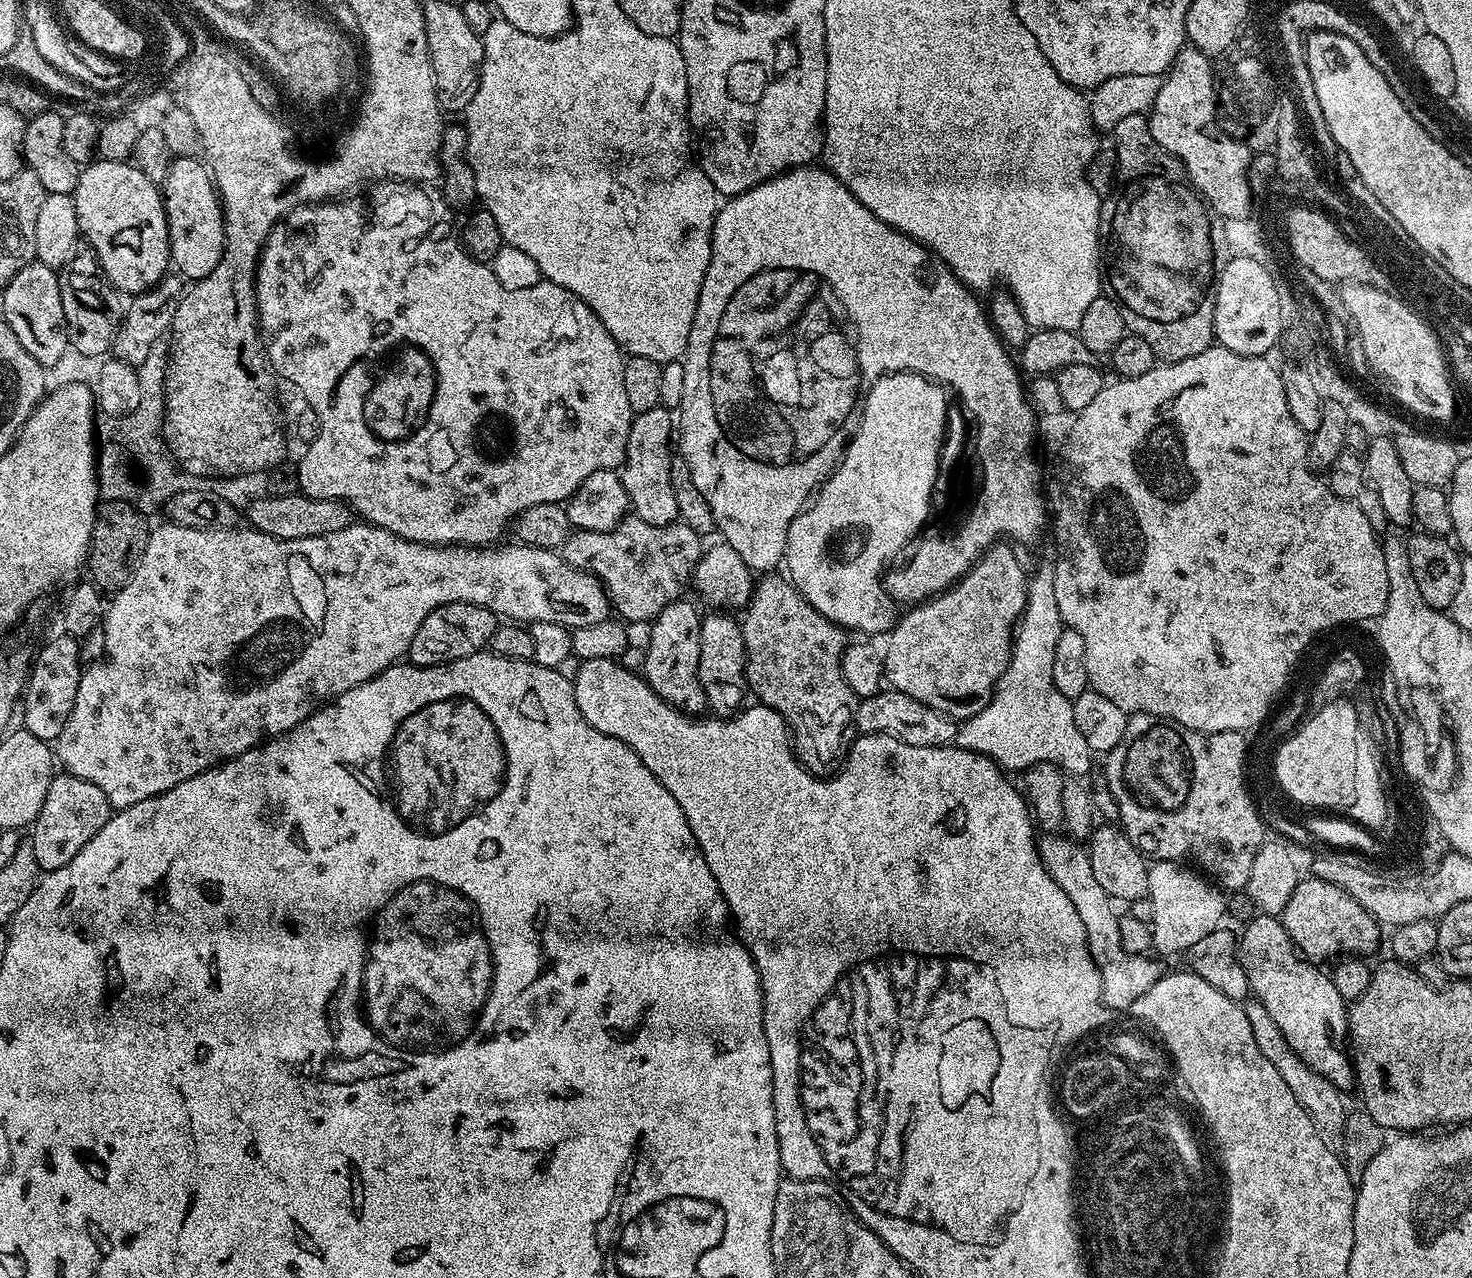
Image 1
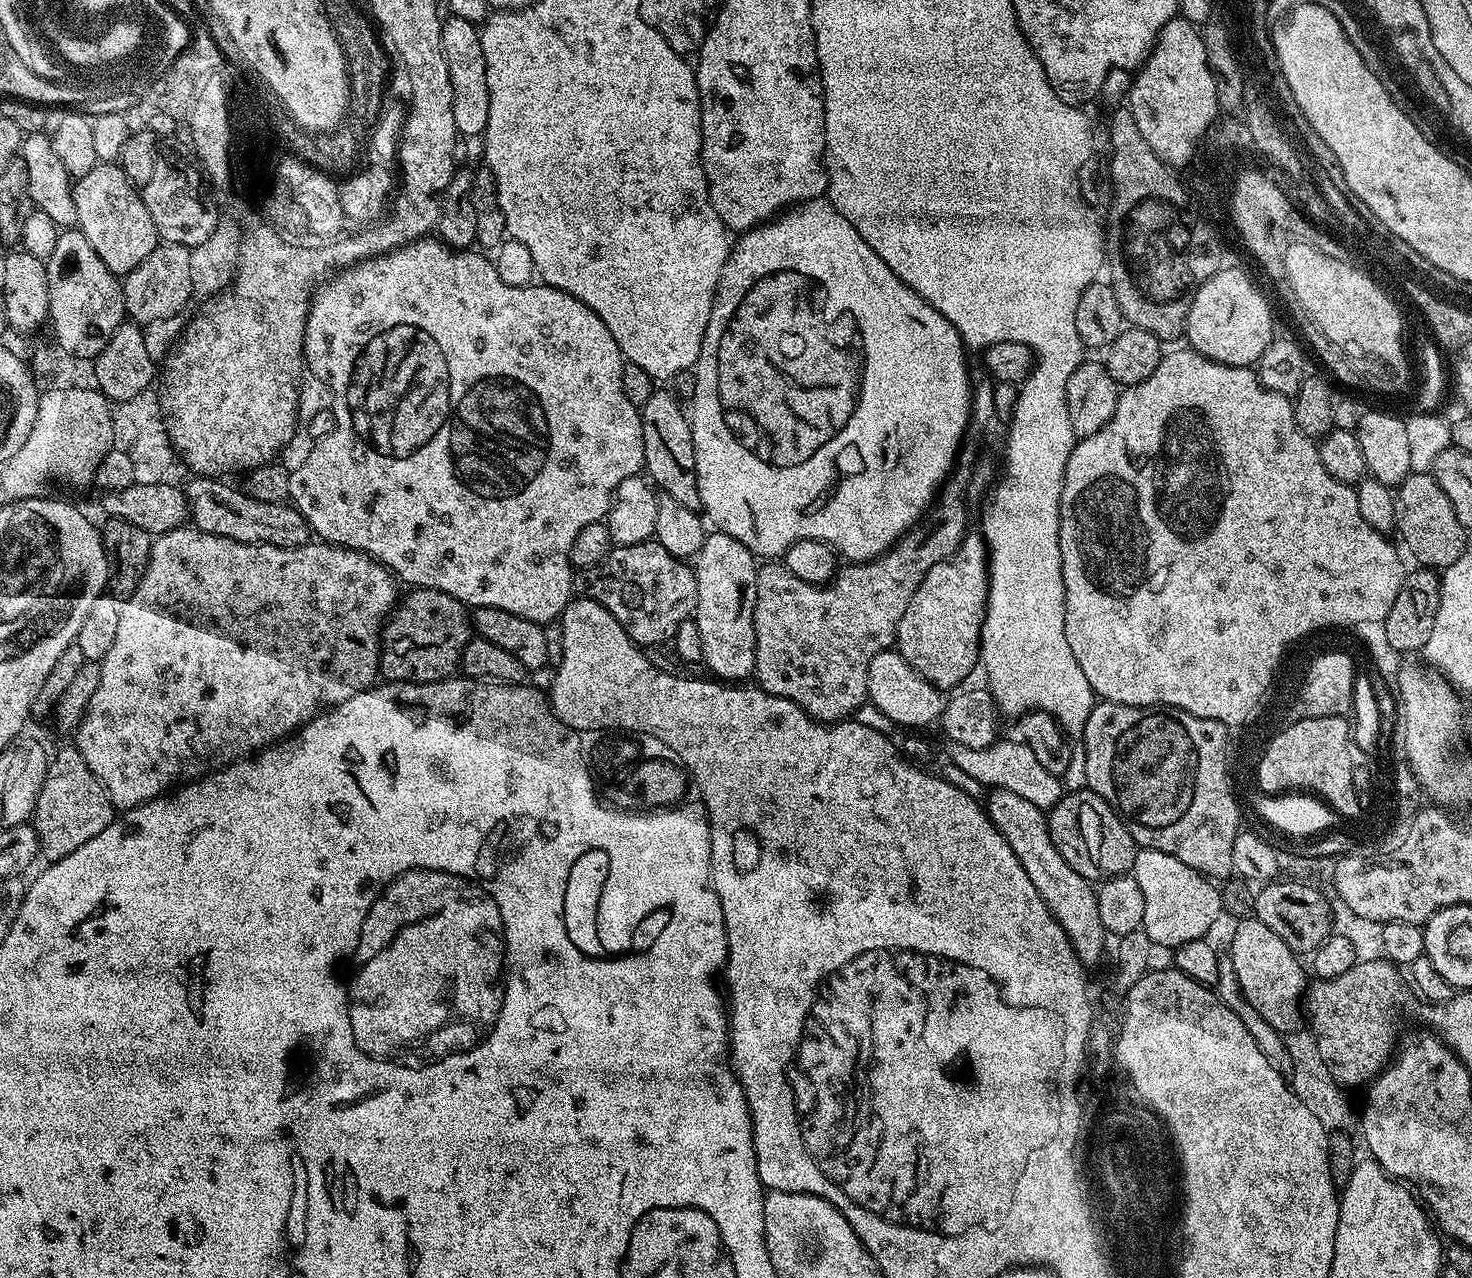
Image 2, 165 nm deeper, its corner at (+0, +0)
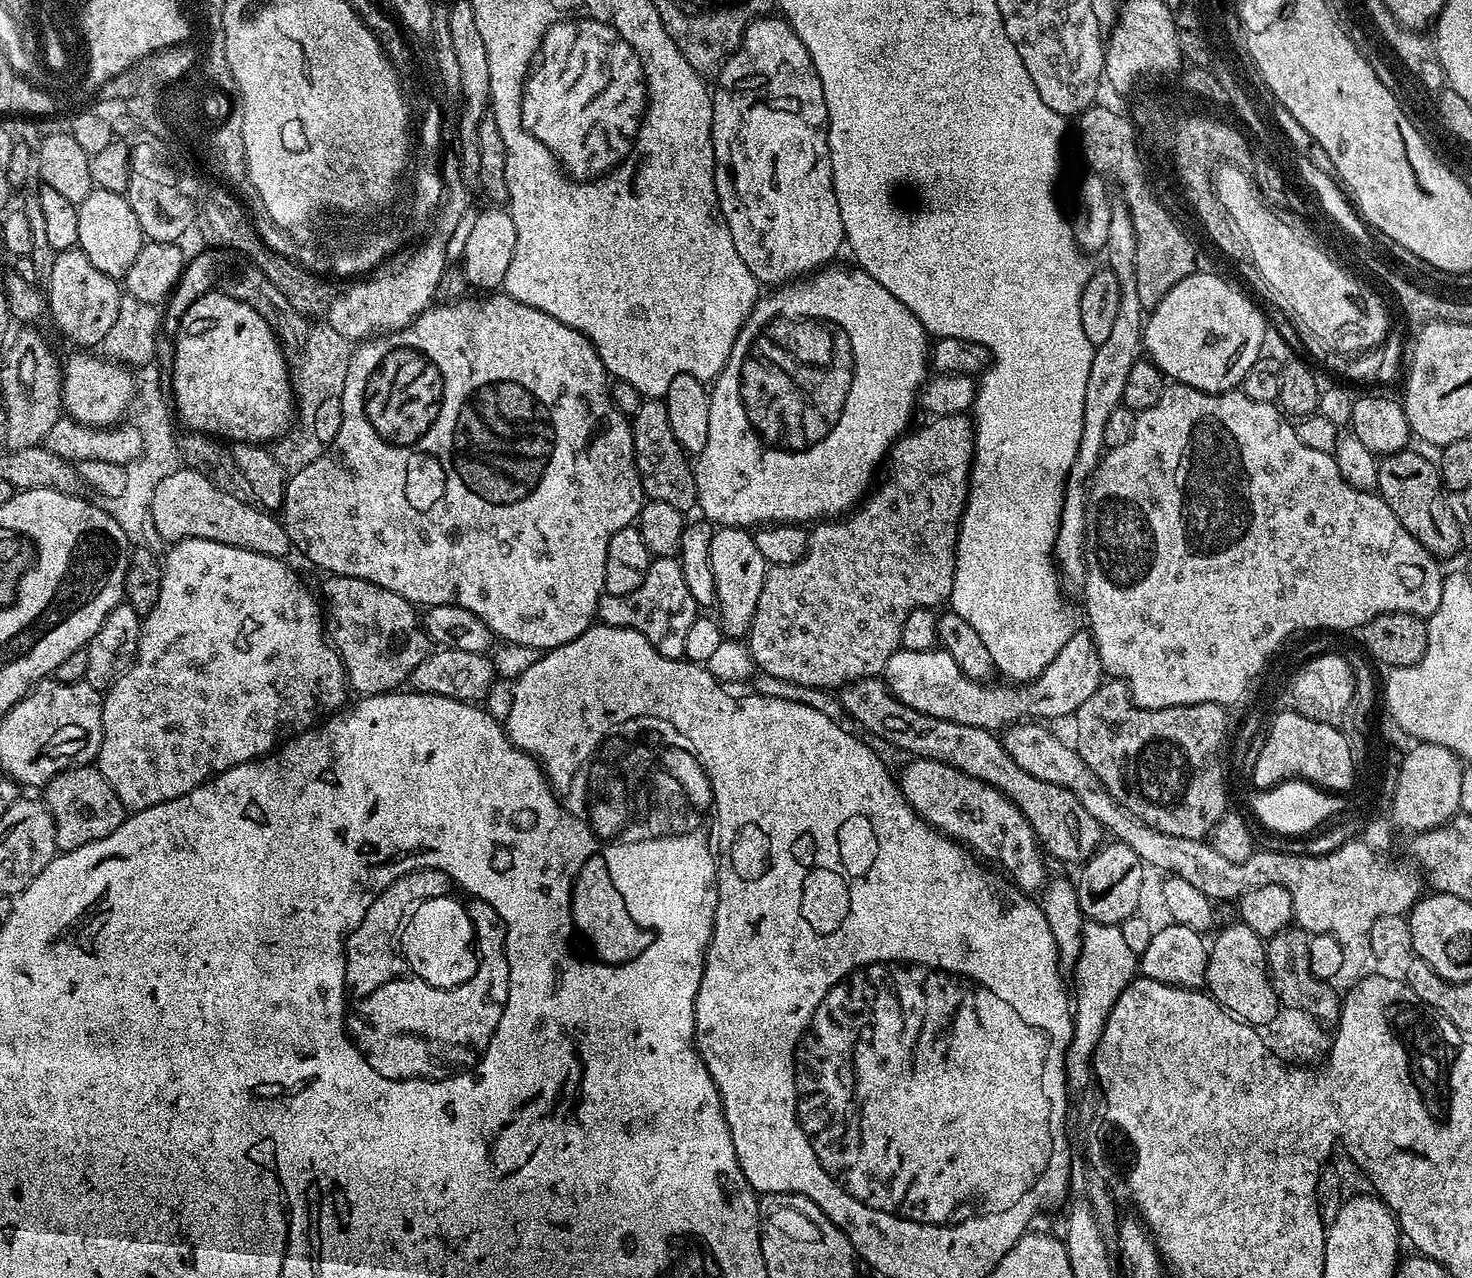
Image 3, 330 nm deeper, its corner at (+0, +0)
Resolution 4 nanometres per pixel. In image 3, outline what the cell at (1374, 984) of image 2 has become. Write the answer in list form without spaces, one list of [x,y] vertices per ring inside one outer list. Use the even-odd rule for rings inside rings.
[[[1299,926],[1283,928],[1278,934],[1267,937],[1264,956],[1268,959],[1268,978],[1272,982],[1272,989],[1285,1005],[1301,1008],[1322,1025],[1332,1026],[1340,1019],[1342,1000],[1331,983],[1312,975],[1308,953],[1309,939],[1309,933]]]

